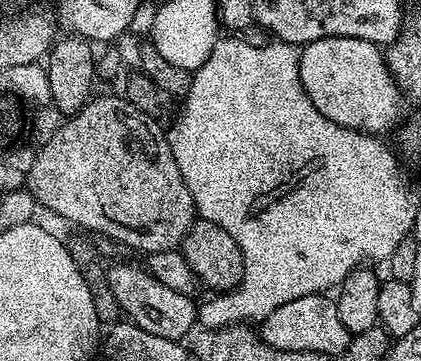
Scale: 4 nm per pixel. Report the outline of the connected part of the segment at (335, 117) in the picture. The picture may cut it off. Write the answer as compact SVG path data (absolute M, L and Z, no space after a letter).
M337 36L305 45L300 52L300 82L308 98L312 98L312 106L340 126L386 134L382 132L399 123L398 115L404 105L402 91L388 70L383 49L372 42Z

